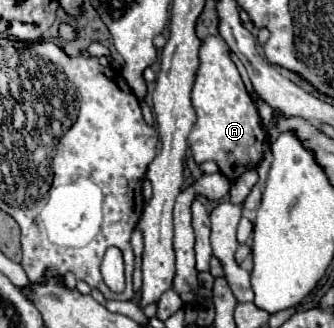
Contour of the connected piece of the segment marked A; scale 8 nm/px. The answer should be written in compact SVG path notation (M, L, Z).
M209 35L199 47L199 69L191 101L197 121L189 133L189 147L197 165L215 161L229 181L235 181L241 173L259 165L263 153L269 149L267 133L259 123L257 107L245 91L241 75L231 59L231 49L221 37Z

